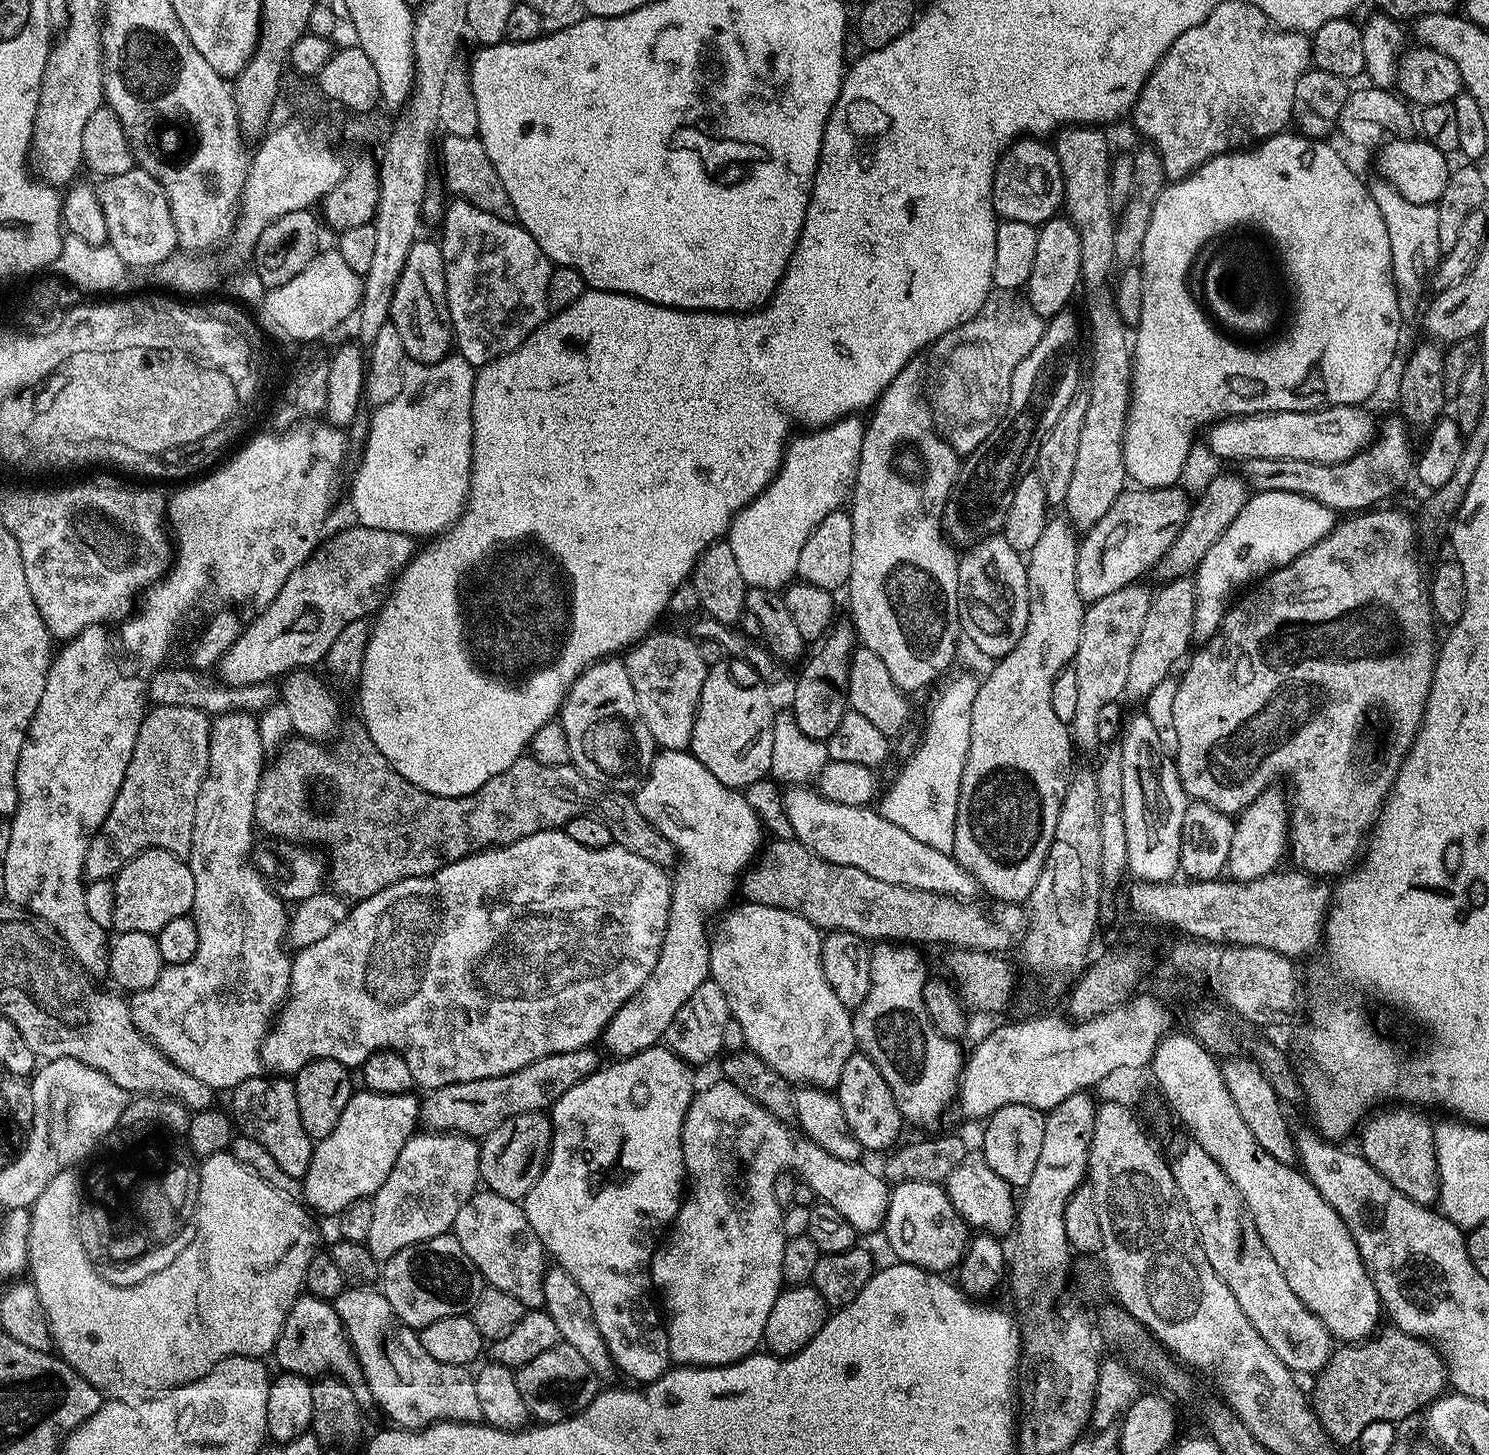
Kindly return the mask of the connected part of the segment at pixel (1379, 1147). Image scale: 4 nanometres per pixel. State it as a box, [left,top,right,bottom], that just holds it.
[1359,1106,1440,1205]

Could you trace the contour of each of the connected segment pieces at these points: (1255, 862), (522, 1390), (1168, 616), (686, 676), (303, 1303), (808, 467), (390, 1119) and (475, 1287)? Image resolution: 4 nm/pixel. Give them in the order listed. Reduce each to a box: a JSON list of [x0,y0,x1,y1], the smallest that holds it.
[[1226,786,1290,882],[515,1343,598,1424],[1124,578,1196,701],[623,631,709,750],[274,1294,372,1406],[726,414,866,592],[302,1090,421,1218],[382,1234,486,1330]]

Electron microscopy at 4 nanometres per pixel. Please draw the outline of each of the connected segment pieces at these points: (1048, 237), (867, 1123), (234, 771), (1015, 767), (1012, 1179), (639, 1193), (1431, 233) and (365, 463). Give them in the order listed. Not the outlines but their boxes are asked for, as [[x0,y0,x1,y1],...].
[[1024,216,1081,320],[834,1050,902,1153],[128,712,292,1090],[951,515,1086,904],[982,1104,1045,1190],[522,1046,698,1386],[1370,178,1441,314],[352,354,477,538]]

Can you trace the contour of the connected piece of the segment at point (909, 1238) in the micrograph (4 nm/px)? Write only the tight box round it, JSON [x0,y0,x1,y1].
[882,1182,970,1274]

